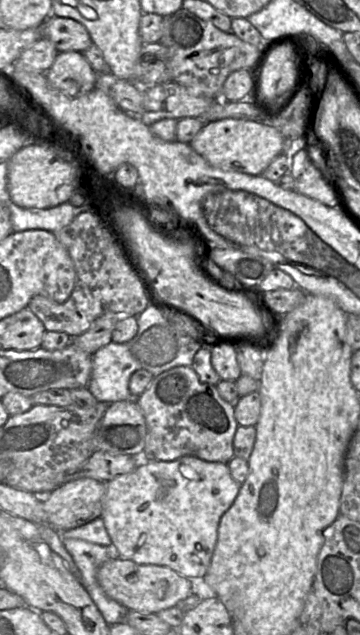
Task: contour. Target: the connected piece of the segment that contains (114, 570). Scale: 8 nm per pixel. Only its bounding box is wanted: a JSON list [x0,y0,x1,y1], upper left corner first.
[97,559,192,614]

